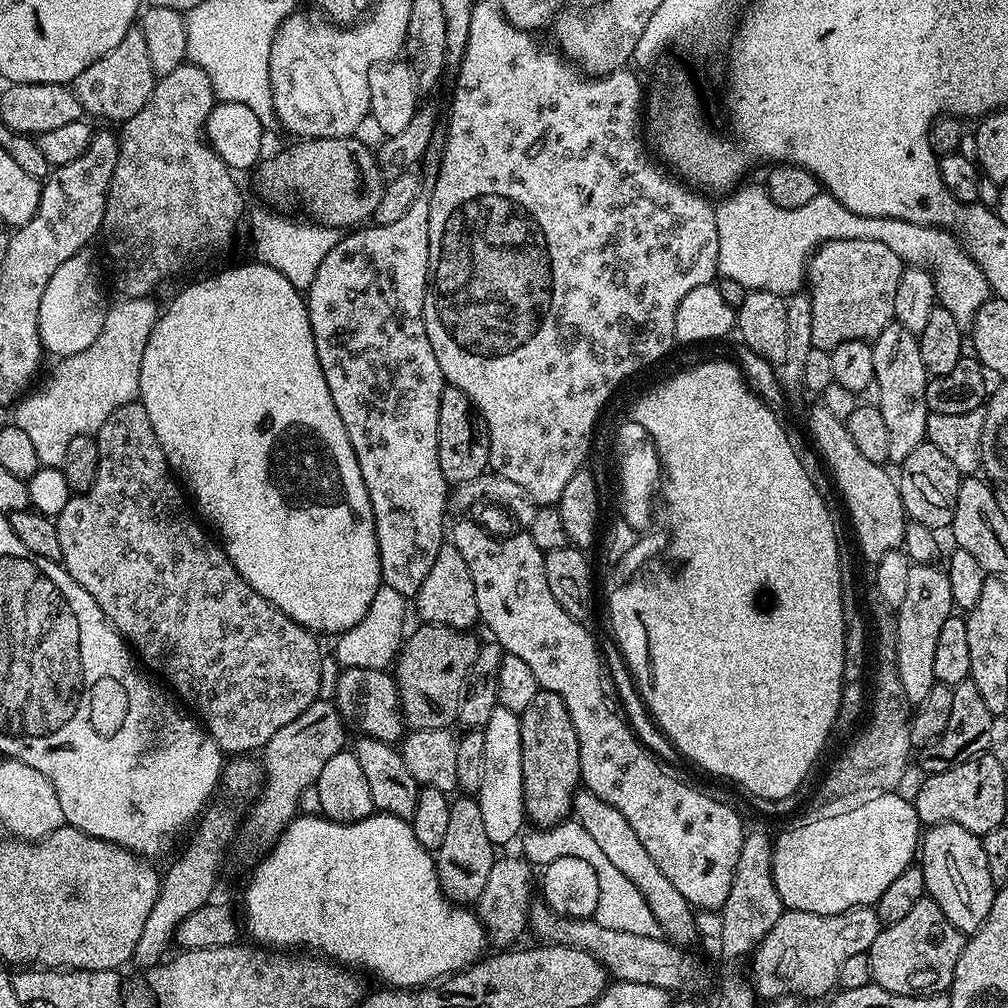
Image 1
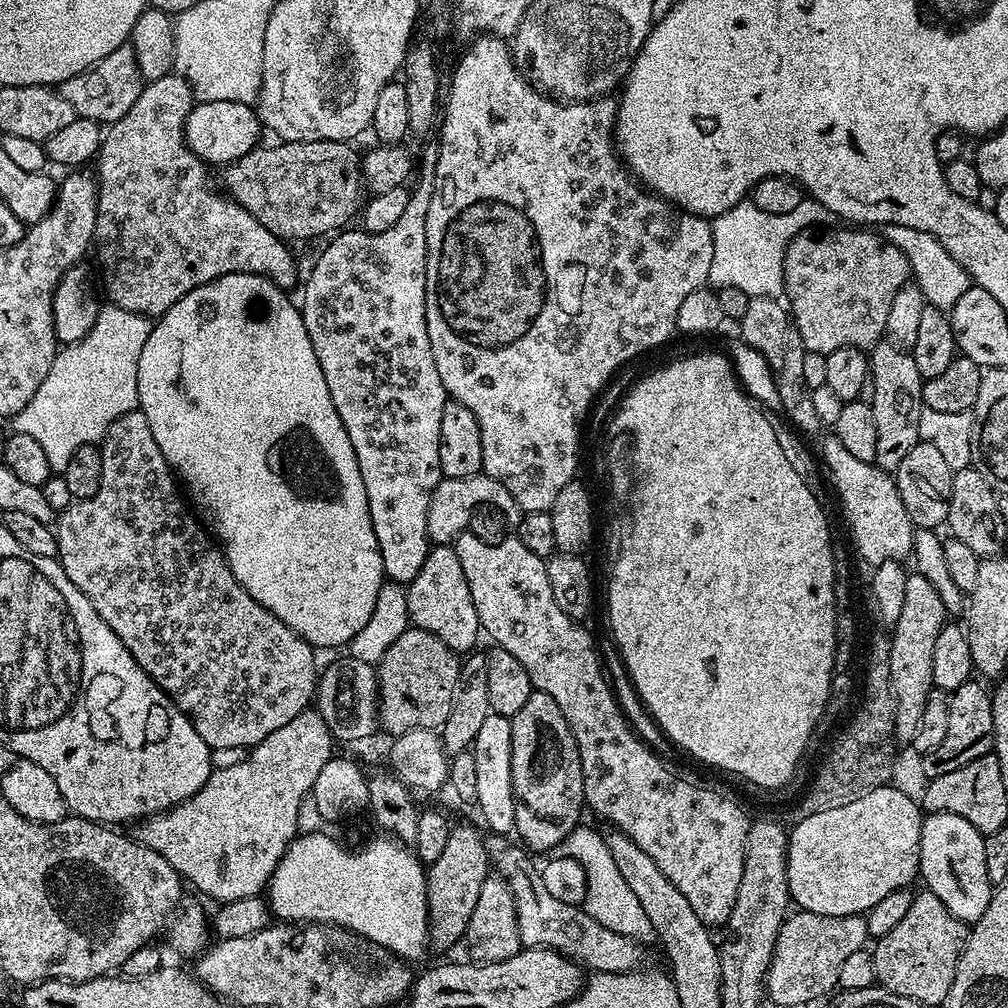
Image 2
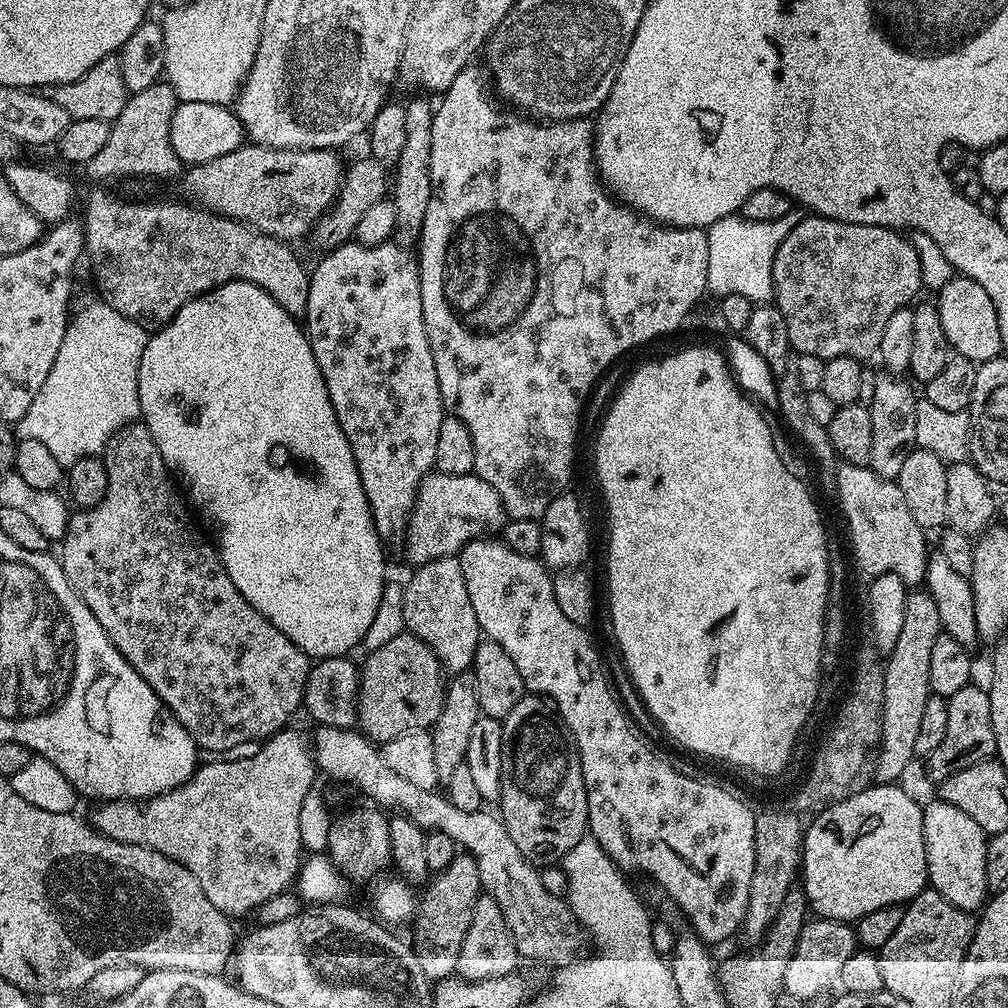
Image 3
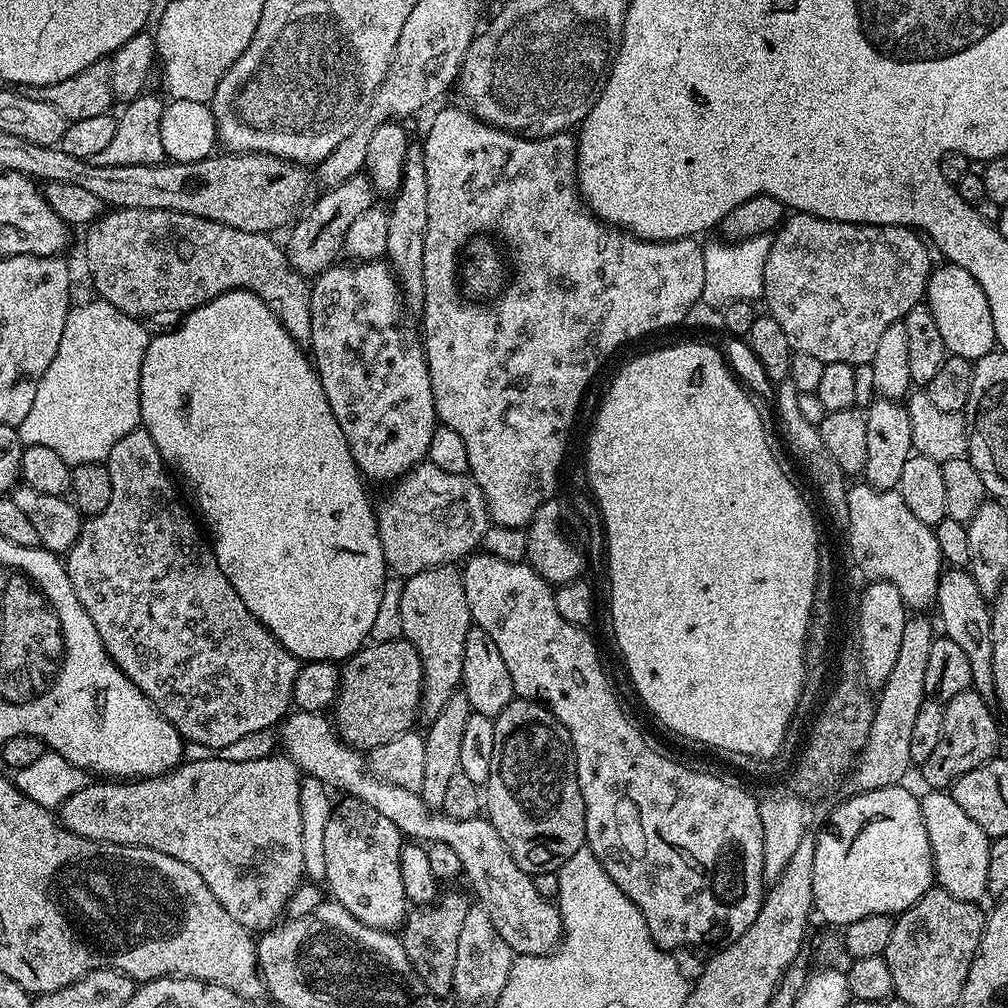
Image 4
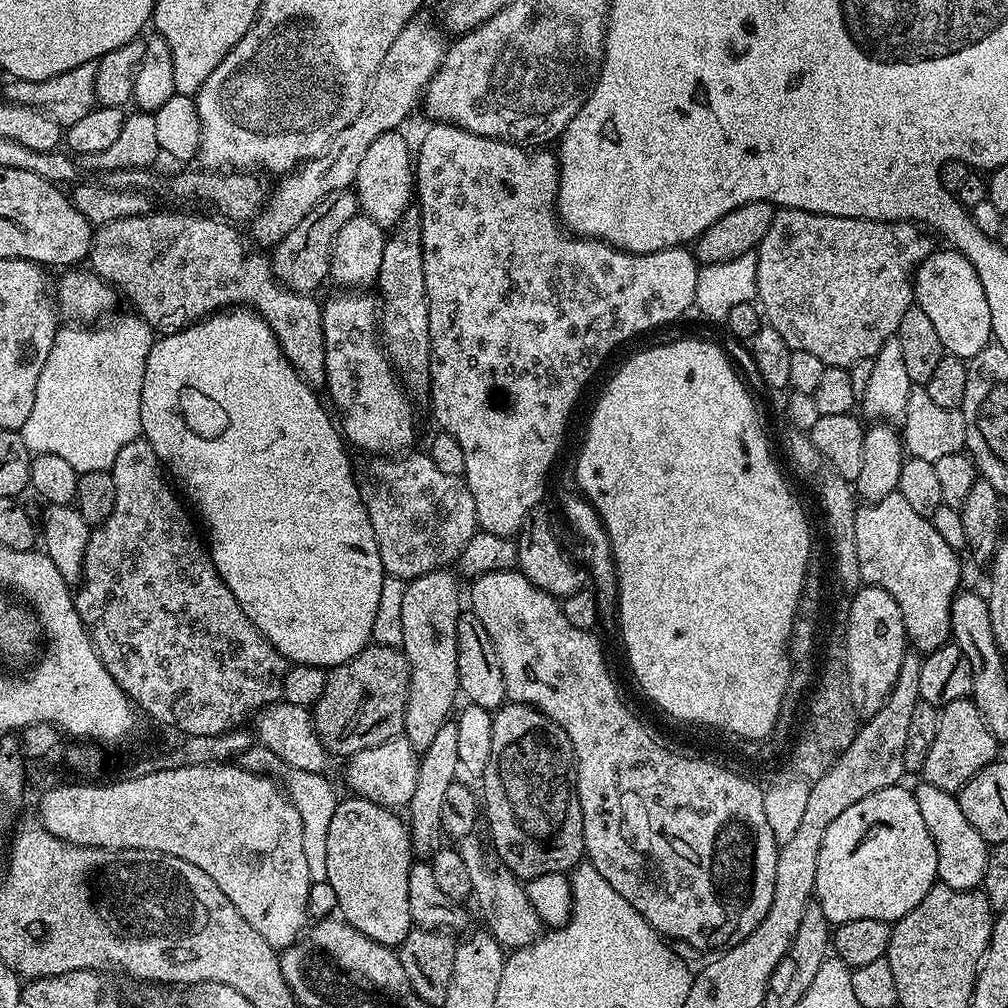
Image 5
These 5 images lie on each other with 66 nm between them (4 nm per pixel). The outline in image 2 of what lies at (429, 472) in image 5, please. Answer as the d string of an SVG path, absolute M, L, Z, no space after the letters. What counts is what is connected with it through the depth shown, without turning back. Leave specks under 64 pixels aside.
M486 475L471 476L470 478L444 478L434 490L430 498L429 513L426 514L428 538L433 545L451 545L460 535L469 531L472 515L479 508L493 508L509 526L519 524L522 515L518 502L502 482Z

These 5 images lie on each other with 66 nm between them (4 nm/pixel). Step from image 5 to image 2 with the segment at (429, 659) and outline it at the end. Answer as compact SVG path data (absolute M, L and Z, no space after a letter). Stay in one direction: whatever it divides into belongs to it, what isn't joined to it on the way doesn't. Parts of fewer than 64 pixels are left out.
M437 544L428 553L422 568L412 581L406 584L408 594L408 618L415 627L426 630L457 654L468 654L477 647L476 639L482 636L478 610L474 610L474 598L470 598L470 586L462 562L458 562L455 547Z

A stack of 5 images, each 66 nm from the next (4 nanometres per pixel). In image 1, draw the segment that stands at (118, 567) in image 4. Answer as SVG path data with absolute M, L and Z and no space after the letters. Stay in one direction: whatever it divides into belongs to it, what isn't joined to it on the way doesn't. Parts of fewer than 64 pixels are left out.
M139 402L118 406L118 410L114 410L114 414L106 418L106 422L102 422L102 426L94 435L98 442L98 474L94 478L94 486L90 486L90 490L85 492L72 494L66 506L54 517L58 530L58 543L62 545L62 558L59 563L64 565L70 578L74 578L74 582L78 582L78 586L82 586L82 590L86 590L86 594L90 594L90 598L98 602L104 617L127 641L131 651L145 665L148 663L147 667L153 673L156 671L158 675L165 676L172 683L171 691L177 697L180 695L189 704L187 707L198 717L204 731L214 738L221 753L252 754L255 753L255 748L256 751L263 749L266 741L274 738L274 734L278 734L278 730L282 730L286 722L294 722L294 718L298 718L298 714L302 714L302 710L309 708L321 695L320 644L316 641L319 639L298 622L294 622L294 618L282 614L278 606L262 598L258 590L251 588L242 578L242 574L238 574L238 570L232 565L232 560L223 547L215 539L212 541L200 529L201 521L194 515L177 477L168 466L166 454L158 442L158 434L154 434L154 426L150 426L150 414L146 414L146 406L142 406Z

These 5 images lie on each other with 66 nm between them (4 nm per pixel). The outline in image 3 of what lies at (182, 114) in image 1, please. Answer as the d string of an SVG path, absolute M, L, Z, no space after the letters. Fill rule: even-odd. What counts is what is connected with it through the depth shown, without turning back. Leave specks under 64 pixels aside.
M157 82L129 95L122 114L111 121L110 138L99 154L94 154L92 164L108 164L120 176L172 176L182 168L181 160L171 146L170 124L178 105L172 85ZM180 168L180 169L179 169ZM96 188L88 196L88 209L82 215L82 223L84 225L84 246L86 249L86 260L92 263L92 276L96 279L96 288L100 291L99 299L103 303L110 305L114 310L118 310L118 314L126 314L126 318L130 318L134 322L145 326L163 326L174 318L174 314L178 314L178 310L182 310L182 306L186 306L186 302L190 302L194 298L198 298L202 294L206 294L210 290L214 290L218 286L228 284L231 280L245 280L254 286L258 286L262 290L266 290L272 297L279 302L282 310L289 312L291 316L297 318L303 317L306 310L306 302L310 298L310 275L309 269L304 269L302 261L296 257L296 252L291 243L279 240L273 236L262 234L258 230L249 228L246 224L239 224L236 220L231 220L225 216L218 216L214 212L205 212L199 206L193 206L191 203L184 204L131 204L128 200L119 200L116 196L111 196L108 192Z

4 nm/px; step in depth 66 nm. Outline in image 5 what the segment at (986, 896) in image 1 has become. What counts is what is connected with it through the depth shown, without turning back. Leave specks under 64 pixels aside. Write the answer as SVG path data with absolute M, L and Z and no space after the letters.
M920 782L914 788L918 802L918 814L922 814L922 822L926 822L926 830L930 830L930 838L936 847L936 875L939 883L950 886L954 890L971 892L979 889L984 882L988 849L990 845L966 822L966 814L962 814L959 799L946 790L938 790L938 786Z

